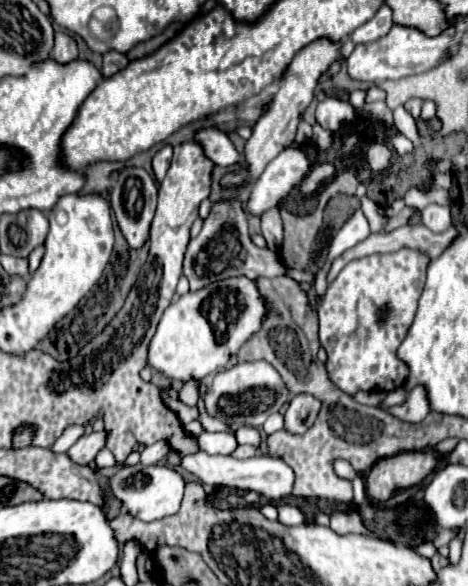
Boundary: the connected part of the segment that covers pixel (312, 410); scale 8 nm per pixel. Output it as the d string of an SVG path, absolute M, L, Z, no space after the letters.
M298 394L292 398L290 408L284 414L284 428L290 434L304 434L318 416L320 402L316 398L310 398L308 394Z

